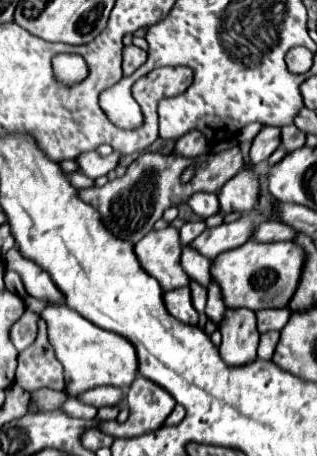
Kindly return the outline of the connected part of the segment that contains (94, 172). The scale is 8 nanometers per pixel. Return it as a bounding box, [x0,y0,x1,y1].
[76,150,120,180]

